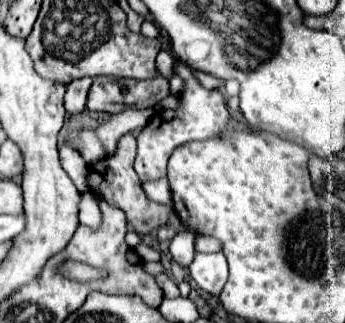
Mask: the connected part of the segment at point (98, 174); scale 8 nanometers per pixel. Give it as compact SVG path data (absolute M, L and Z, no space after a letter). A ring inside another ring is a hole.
M124 134L118 142L118 150L114 156L104 158L100 164L92 164L90 166L90 188L94 192L98 192L100 196L104 196L104 200L108 200L108 204L116 204L118 208L124 210L126 220L130 226L134 226L134 230L138 234L150 234L152 230L164 226L164 220L168 220L168 206L166 204L158 204L152 202L144 193L141 181L134 170L133 164L136 157L136 138L130 134ZM114 164L122 164L118 168L114 168Z

